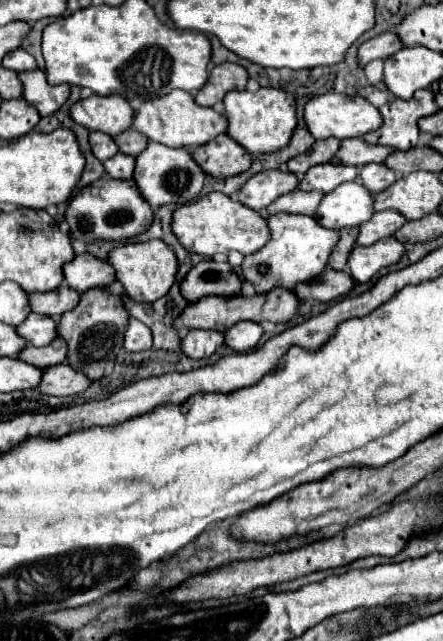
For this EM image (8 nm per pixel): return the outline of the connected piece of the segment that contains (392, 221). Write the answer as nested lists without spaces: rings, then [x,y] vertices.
[[[383,210],[383,212],[375,212],[371,216],[371,220],[367,220],[367,224],[359,226],[359,236],[357,236],[357,244],[359,246],[371,246],[381,238],[389,238],[395,234],[395,230],[399,230],[405,224],[405,218],[395,212],[395,210]]]

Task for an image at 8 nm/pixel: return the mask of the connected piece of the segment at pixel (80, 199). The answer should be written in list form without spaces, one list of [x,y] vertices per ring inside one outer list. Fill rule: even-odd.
[[[101,178],[85,188],[81,188],[69,202],[65,220],[69,224],[71,238],[77,240],[129,240],[145,232],[153,222],[153,212],[149,204],[139,196],[133,180],[113,180]]]

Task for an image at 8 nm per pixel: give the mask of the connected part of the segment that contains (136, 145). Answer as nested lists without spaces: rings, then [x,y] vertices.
[[[131,128],[125,130],[125,132],[121,132],[113,140],[119,146],[119,150],[123,154],[127,154],[127,156],[137,156],[139,152],[143,152],[143,148],[147,148],[147,138],[143,138],[139,132],[135,132]]]

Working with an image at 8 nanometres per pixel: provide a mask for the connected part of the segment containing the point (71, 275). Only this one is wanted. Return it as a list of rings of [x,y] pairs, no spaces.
[[[79,254],[63,266],[63,276],[69,288],[85,292],[89,288],[105,288],[115,282],[115,270],[91,254]]]

